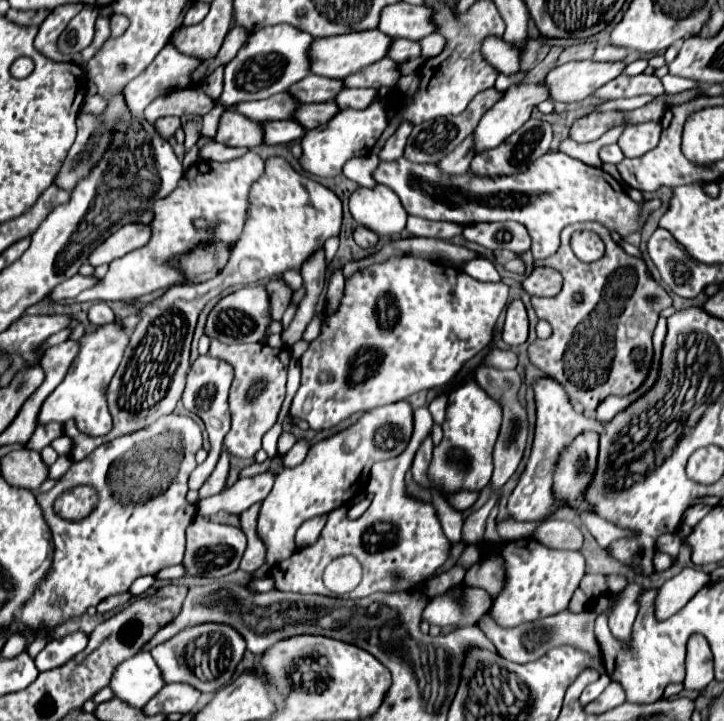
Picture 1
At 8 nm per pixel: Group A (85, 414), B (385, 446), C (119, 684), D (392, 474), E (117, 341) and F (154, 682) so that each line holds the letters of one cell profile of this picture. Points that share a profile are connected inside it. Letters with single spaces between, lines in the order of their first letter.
A E
B
C F
D

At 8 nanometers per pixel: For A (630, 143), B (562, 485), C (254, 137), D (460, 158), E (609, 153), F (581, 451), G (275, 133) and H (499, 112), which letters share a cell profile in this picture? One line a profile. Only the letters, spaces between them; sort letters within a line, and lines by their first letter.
A
B F
C
D
E
G
H

